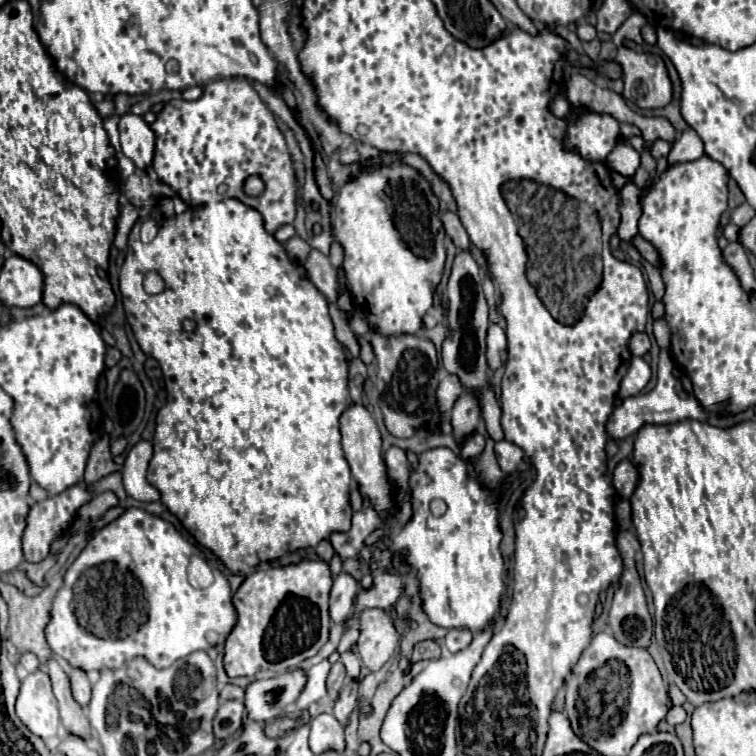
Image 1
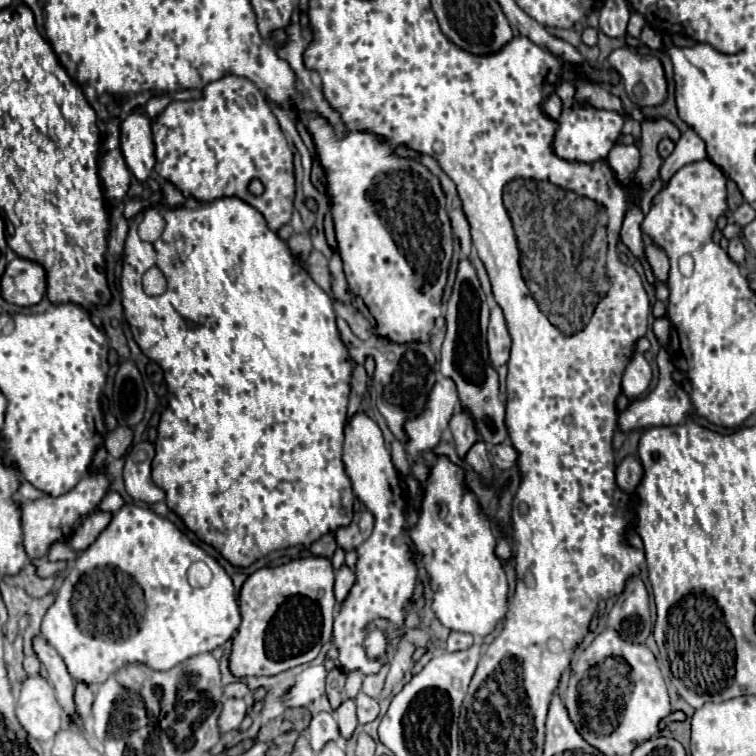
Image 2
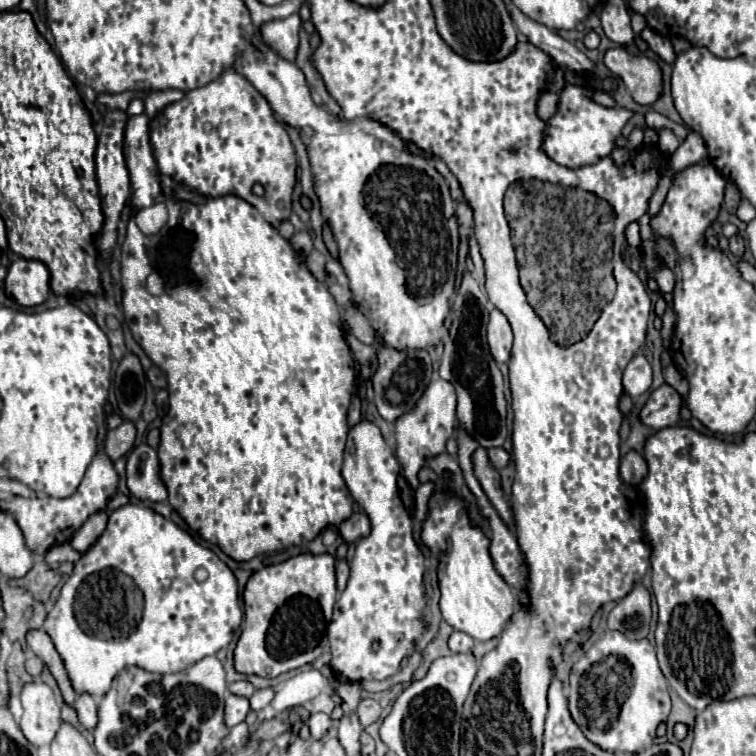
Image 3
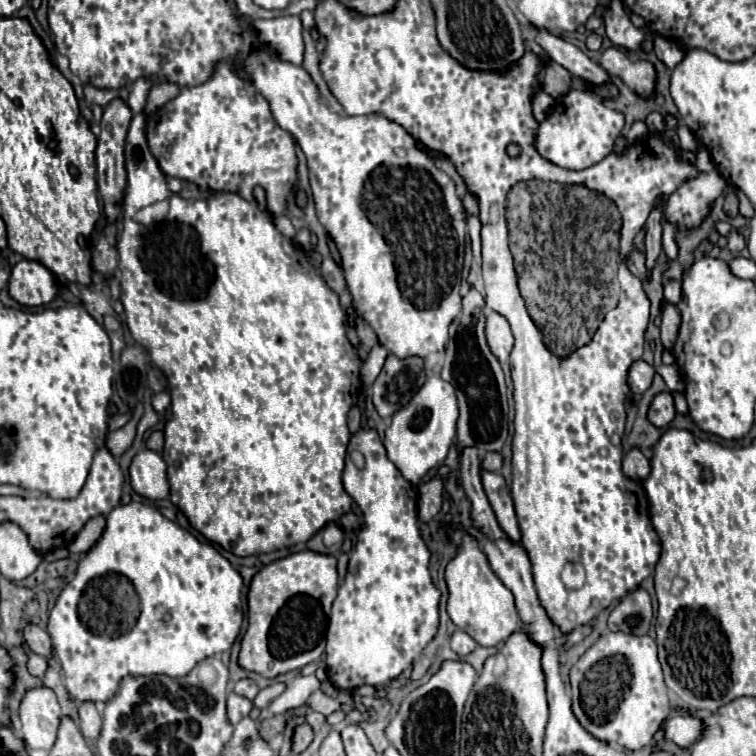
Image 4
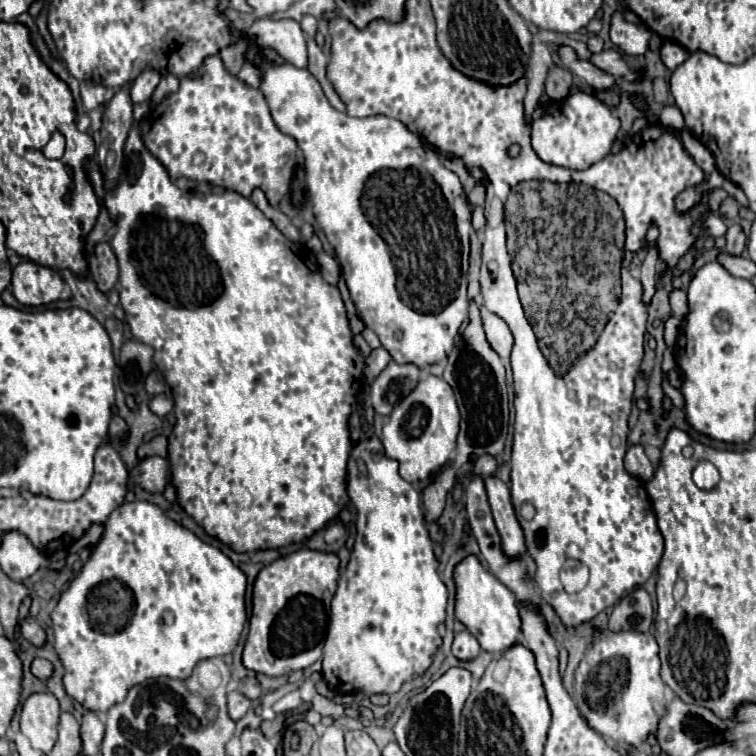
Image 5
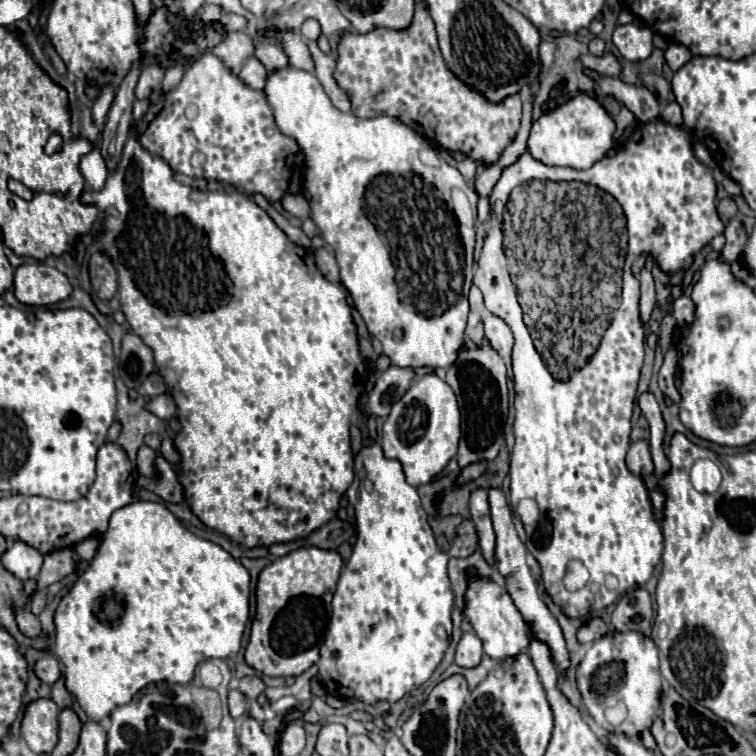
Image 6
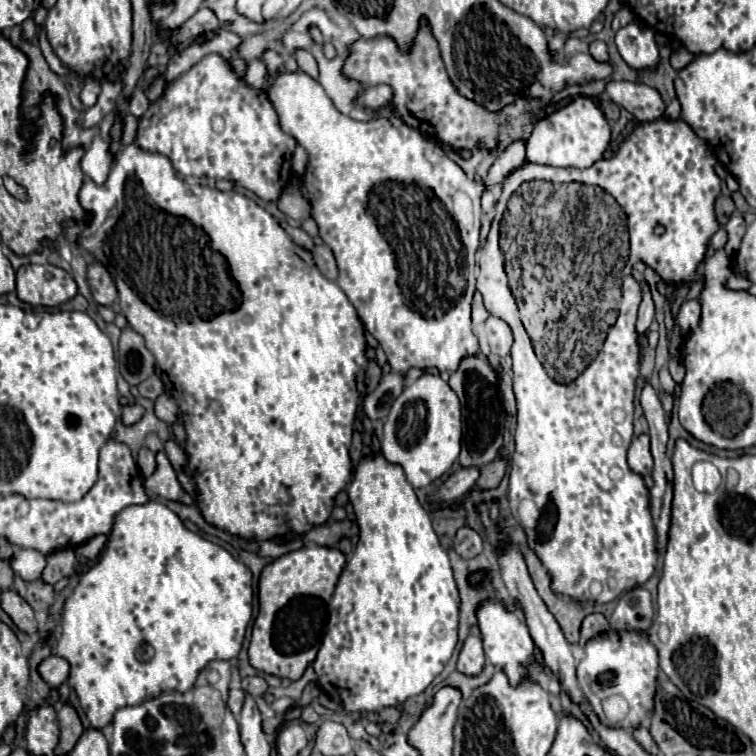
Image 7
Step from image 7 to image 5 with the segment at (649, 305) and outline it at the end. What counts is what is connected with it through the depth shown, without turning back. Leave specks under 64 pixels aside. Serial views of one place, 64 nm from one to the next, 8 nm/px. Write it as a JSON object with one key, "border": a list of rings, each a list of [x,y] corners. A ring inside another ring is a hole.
{"border":[[[650,226],[648,234],[646,234],[646,240],[648,240],[648,254],[642,262],[642,276],[640,276],[640,282],[642,282],[642,288],[644,288],[644,304],[648,306],[652,302],[652,296],[656,292],[656,262],[658,262],[658,250],[656,250],[656,238],[658,238],[658,228],[656,226]]]}

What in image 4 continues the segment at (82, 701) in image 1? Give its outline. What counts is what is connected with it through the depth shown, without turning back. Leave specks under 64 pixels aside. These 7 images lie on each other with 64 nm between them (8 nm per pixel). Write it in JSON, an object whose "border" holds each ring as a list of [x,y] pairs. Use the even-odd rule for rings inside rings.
{"border":[[[80,704],[80,730],[88,740],[96,740],[102,730],[102,718],[96,710],[96,704]]]}

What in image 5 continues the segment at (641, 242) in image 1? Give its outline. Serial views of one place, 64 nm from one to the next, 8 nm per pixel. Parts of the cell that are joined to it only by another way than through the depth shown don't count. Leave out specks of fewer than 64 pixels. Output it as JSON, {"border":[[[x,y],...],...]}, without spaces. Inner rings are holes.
{"border":[[[672,290],[672,294],[670,294],[670,306],[672,306],[672,314],[678,320],[686,320],[686,316],[688,316],[688,298],[686,298],[686,292]]]}

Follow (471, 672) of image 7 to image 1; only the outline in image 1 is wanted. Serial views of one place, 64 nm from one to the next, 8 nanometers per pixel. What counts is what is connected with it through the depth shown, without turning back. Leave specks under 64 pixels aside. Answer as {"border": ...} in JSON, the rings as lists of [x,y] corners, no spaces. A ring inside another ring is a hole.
{"border":[[[456,628],[450,630],[446,634],[446,638],[444,638],[444,646],[450,652],[464,650],[464,648],[470,646],[470,642],[472,642],[472,632],[468,632],[468,630],[456,630]]]}

